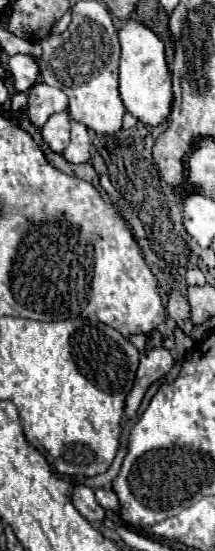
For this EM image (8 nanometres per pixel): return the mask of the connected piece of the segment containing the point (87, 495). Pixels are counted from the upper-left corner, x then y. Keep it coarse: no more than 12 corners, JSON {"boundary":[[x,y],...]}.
{"boundary":[[76,486],[72,500],[86,520],[100,524],[106,510],[92,488]]}

